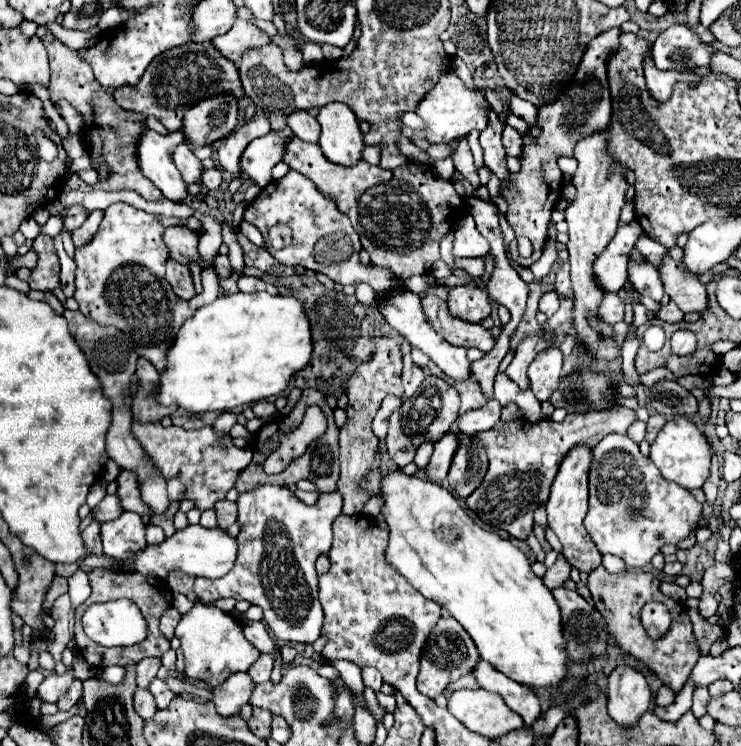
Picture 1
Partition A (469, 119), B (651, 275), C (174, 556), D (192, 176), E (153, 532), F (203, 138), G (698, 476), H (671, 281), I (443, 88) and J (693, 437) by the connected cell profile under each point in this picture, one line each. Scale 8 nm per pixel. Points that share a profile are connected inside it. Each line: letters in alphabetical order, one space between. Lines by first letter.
A I
B
C
D
E
F
G J
H

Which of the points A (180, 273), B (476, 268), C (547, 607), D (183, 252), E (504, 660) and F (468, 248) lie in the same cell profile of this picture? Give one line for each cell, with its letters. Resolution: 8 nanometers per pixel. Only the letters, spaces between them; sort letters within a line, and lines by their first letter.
A
B
C E
D
F

